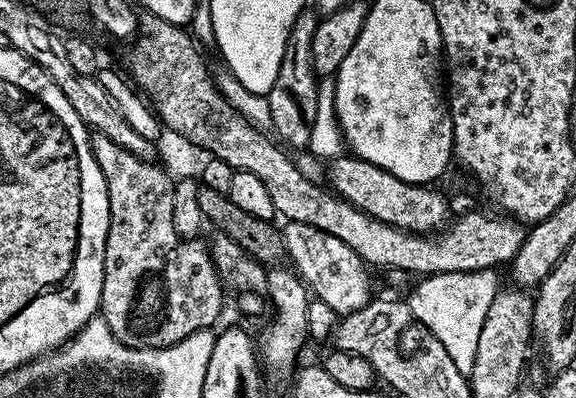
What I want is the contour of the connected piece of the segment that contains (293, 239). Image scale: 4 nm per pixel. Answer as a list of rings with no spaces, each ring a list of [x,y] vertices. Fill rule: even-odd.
[[[285,221],[280,230],[285,256],[290,262],[293,260],[291,265],[297,276],[305,282],[310,294],[327,303],[336,315],[359,311],[371,300],[367,266],[343,239],[335,239],[335,235],[327,235],[327,231],[311,227],[311,223]]]

